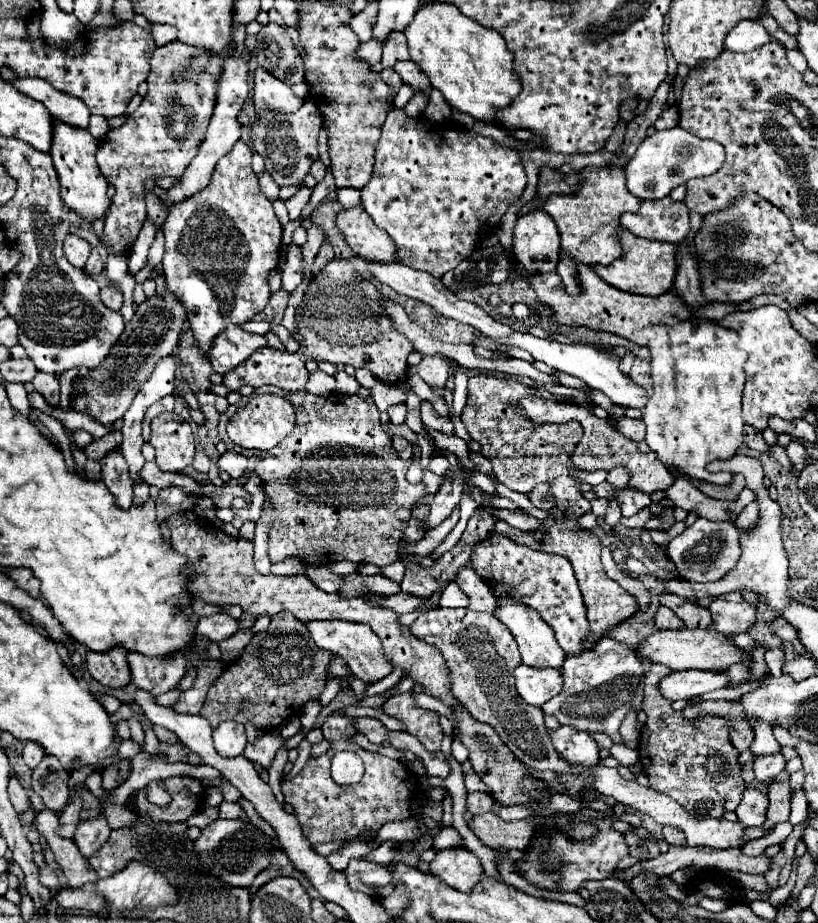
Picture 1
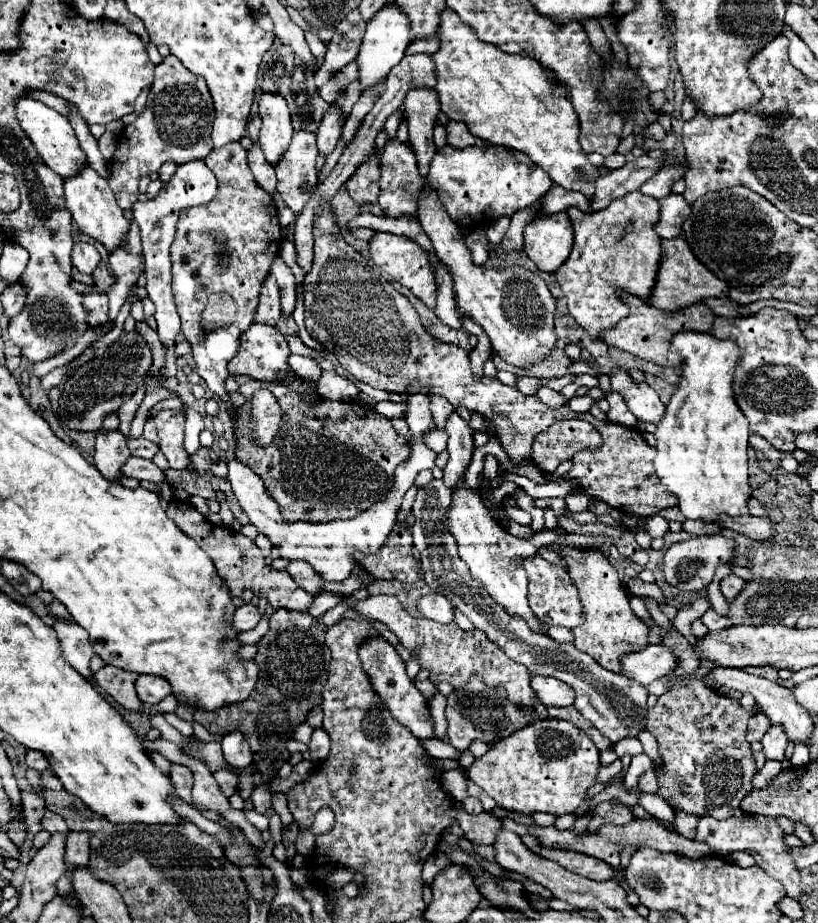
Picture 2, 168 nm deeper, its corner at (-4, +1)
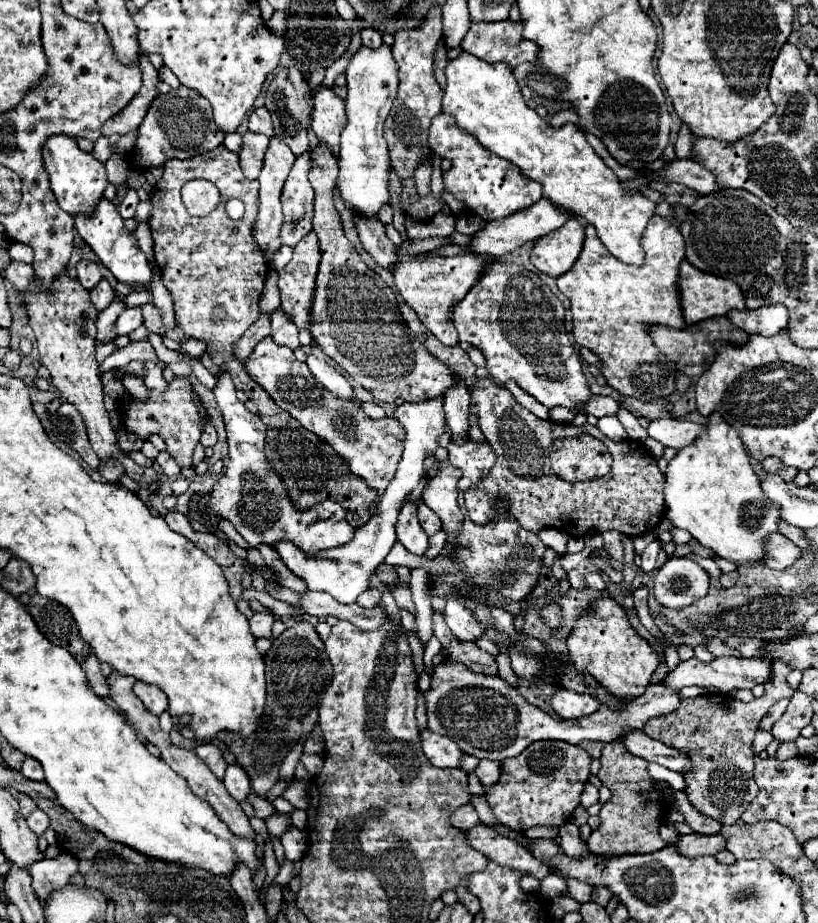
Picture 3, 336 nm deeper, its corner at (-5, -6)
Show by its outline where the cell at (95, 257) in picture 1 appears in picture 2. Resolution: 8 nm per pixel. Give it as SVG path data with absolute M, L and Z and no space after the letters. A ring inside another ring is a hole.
M103 261L99 263L99 267L93 273L93 281L95 281L95 287L99 293L107 293L107 289L113 285L113 277L111 277L111 273Z

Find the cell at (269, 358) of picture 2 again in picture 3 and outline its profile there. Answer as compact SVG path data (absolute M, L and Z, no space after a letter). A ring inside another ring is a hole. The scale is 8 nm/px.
M272 336L262 338L254 346L252 354L244 360L244 368L248 376L256 384L260 384L282 410L296 418L306 430L312 430L322 440L326 440L350 464L350 470L356 476L364 478L370 488L374 488L378 496L382 496L382 490L394 476L402 456L404 434L402 426L398 426L394 418L372 420L362 412L360 402L346 402L334 398L328 390L316 384L314 374L310 372L306 362L298 362L292 348L274 344Z

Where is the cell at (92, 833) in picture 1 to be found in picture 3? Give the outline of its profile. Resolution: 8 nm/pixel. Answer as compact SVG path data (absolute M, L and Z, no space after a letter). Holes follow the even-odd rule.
M62 852L52 860L36 860L30 864L30 876L34 892L40 900L46 900L52 890L58 890L66 884L70 884L70 878L78 872L78 860L76 856Z

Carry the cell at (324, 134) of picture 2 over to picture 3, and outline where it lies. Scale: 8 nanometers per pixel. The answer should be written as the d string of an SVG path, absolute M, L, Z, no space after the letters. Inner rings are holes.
M320 84L314 88L314 114L312 114L312 130L318 142L324 142L334 156L338 156L340 134L346 128L344 100L334 94L332 88Z

